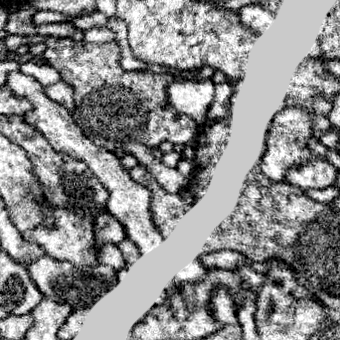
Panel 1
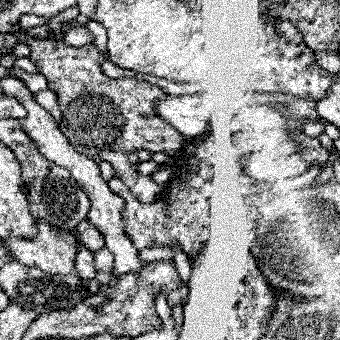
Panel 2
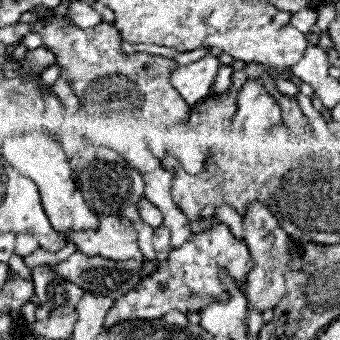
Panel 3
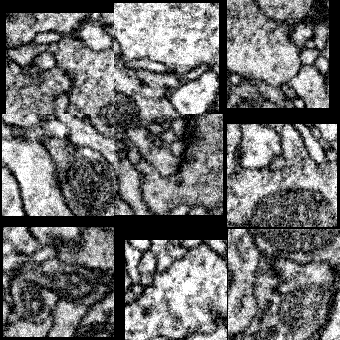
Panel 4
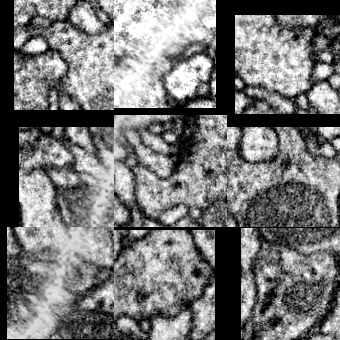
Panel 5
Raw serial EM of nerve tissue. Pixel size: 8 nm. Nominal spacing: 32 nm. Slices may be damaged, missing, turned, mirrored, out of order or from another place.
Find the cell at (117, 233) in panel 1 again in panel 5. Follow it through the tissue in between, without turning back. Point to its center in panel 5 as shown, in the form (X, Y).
(121, 215)

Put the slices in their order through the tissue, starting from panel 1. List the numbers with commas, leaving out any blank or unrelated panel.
1, 2, 3, 4, 5

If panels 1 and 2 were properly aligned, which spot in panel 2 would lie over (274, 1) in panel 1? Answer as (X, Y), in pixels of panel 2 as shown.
(301, 13)

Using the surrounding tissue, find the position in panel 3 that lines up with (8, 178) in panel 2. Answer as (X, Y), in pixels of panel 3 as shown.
(55, 170)

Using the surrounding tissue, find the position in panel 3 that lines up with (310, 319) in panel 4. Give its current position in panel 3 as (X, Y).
(337, 297)

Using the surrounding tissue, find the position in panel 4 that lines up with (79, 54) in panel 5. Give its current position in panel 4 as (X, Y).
(86, 68)

